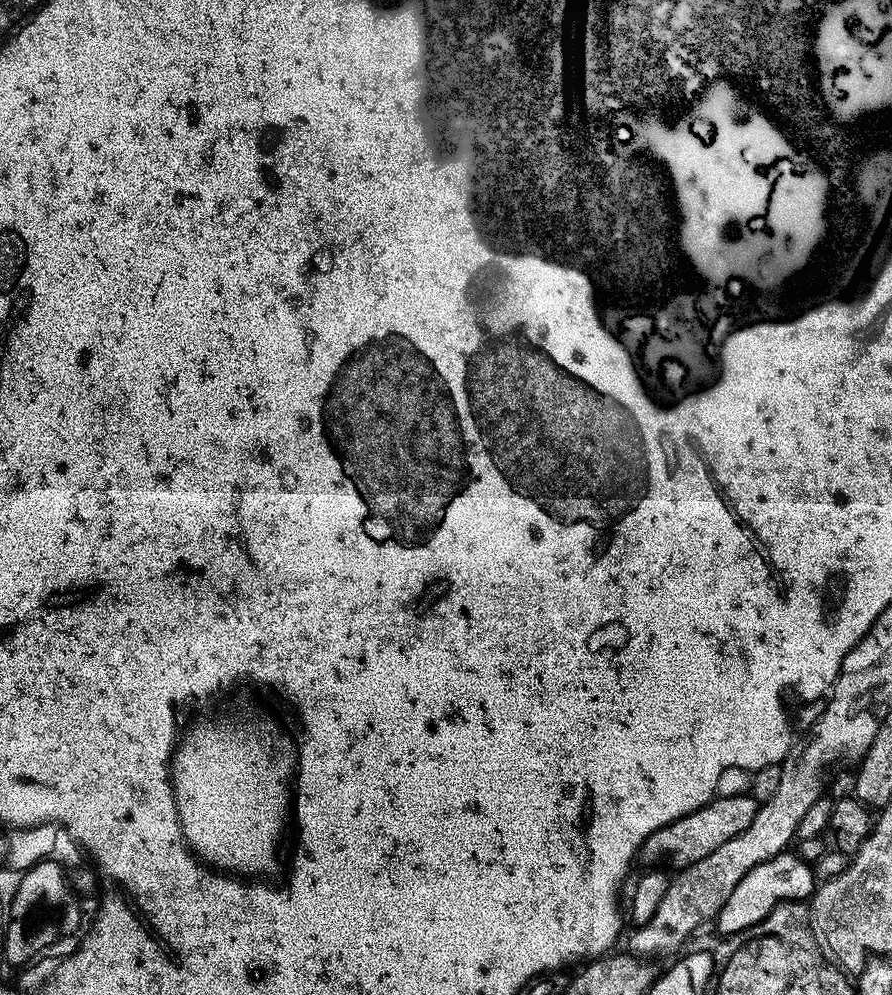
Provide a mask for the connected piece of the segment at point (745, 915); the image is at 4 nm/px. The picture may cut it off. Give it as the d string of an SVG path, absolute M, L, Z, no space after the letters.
M782 851L774 858L754 866L754 870L750 870L750 874L746 874L746 878L742 878L742 882L734 886L734 894L726 898L722 910L715 918L714 927L721 932L721 937L733 936L736 932L762 922L762 918L766 918L770 910L774 910L786 900L807 901L817 887L818 881L813 875L813 865L804 861L795 851Z

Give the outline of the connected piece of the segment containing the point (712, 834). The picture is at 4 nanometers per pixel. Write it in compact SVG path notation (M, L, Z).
M746 792L713 797L697 811L648 835L637 852L637 863L644 865L642 866L644 868L652 868L659 863L658 858L668 856L675 865L674 868L679 870L688 867L694 861L701 861L702 858L718 850L724 842L728 842L746 830L754 822L759 805L759 801Z

